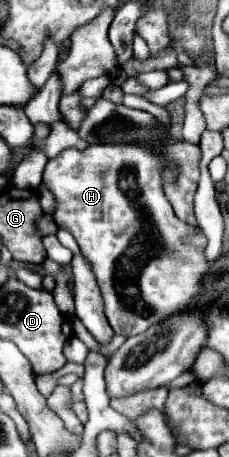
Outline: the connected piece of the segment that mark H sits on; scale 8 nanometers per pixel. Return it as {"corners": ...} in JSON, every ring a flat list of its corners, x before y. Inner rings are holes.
{"corners":[[96,144,86,150,68,148,46,164,44,184,56,198,56,224,72,232,84,256,92,262,104,296,104,312,116,334,126,338,142,334,152,324,184,310,198,298,212,262,204,256,204,248,194,248,184,242,186,236,196,234,196,228,174,216,160,188,160,158,156,152,128,144]]}

